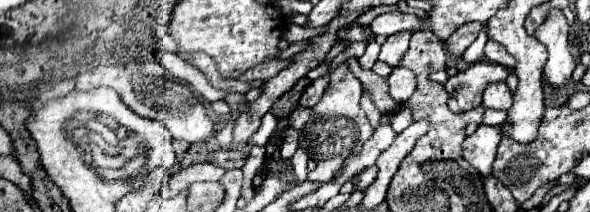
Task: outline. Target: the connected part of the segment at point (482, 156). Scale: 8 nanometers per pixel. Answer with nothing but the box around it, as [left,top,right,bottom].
[461,126,501,178]

